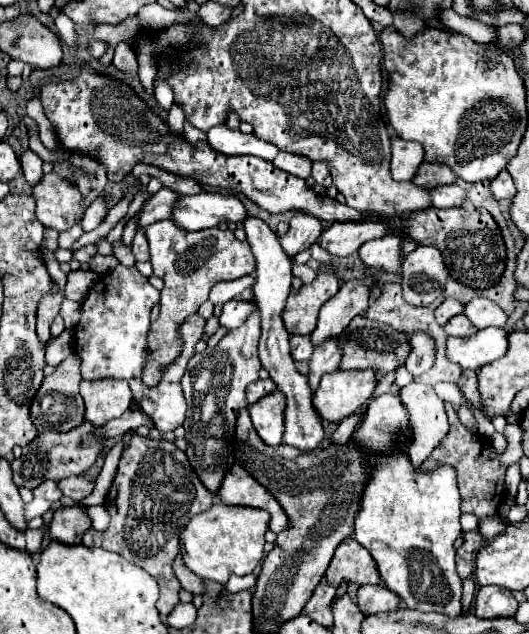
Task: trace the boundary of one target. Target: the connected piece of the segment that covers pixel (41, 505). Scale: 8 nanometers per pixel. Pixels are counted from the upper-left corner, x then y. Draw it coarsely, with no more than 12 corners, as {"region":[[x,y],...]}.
{"region":[[57,482],[35,488],[33,502],[25,506],[25,518],[43,516],[63,496]]}

